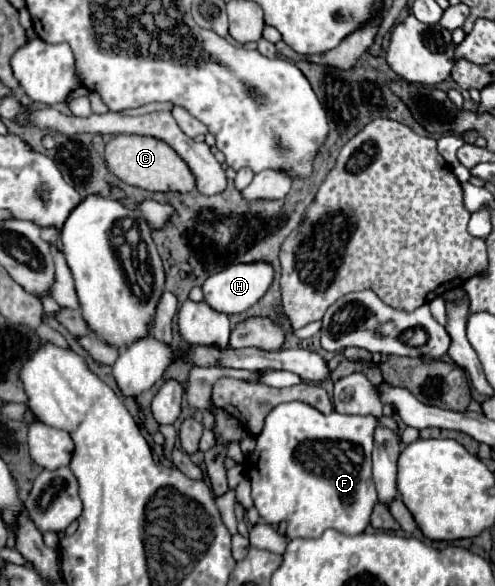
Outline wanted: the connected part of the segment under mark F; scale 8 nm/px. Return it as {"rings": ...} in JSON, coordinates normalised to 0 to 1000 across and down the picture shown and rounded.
{"rings":[[[612,686],[556,693],[535,713],[515,768],[491,788],[523,881],[541,894],[580,891],[580,922],[640,918],[661,901],[729,911],[766,857],[749,816],[758,727],[758,713],[697,710],[677,700],[648,706]]]}

